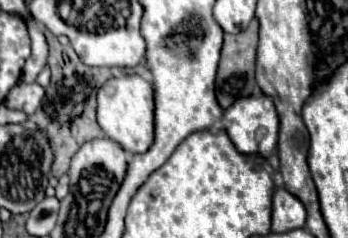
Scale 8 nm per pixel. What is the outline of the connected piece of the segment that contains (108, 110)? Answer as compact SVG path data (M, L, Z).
M139 74L109 78L97 92L97 122L127 152L141 154L153 142L153 86Z

